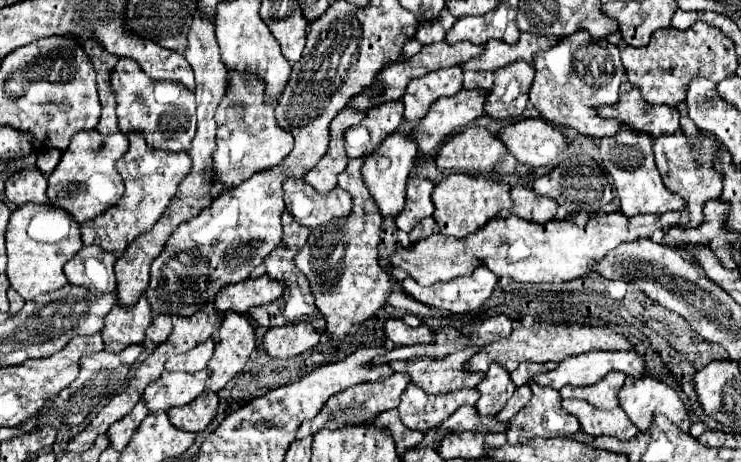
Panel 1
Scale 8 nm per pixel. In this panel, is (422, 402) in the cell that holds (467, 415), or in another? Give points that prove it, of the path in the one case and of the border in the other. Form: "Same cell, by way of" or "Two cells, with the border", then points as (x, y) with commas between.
Two cells, with the border (424, 435), (437, 429), (437, 426), (440, 426), (449, 416), (452, 416), (461, 406), (475, 405)

